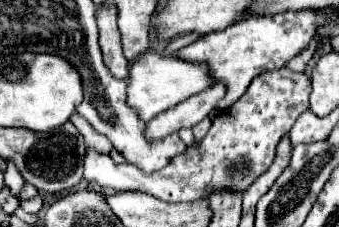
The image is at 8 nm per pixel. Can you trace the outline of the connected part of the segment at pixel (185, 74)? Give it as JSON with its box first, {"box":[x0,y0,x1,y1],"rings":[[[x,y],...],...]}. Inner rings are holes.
{"box":[127,53,211,123],"rings":[[[143,53],[139,59],[135,59],[129,65],[129,77],[127,77],[127,105],[139,113],[139,119],[149,123],[159,113],[171,109],[173,105],[179,105],[187,97],[201,93],[203,89],[211,87],[211,77],[207,73],[205,63],[187,63],[179,61],[175,57],[165,57],[159,53]]]}

